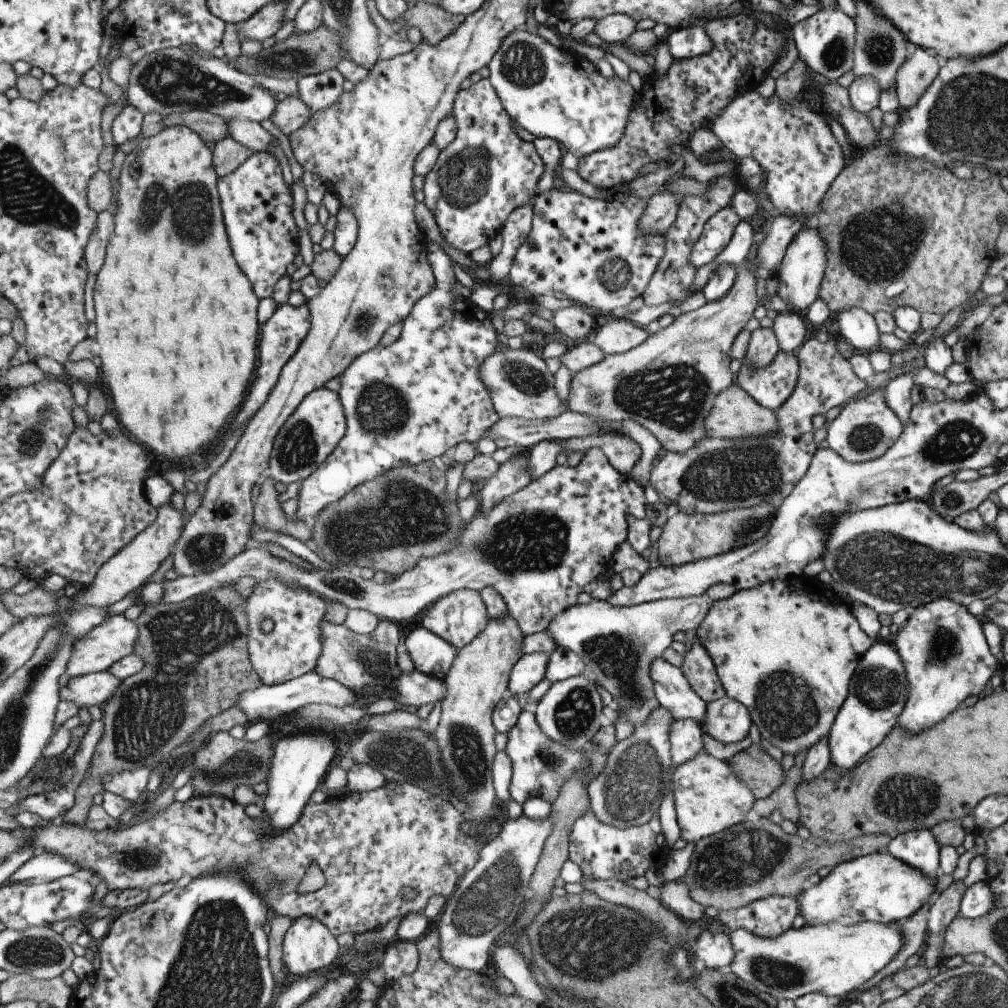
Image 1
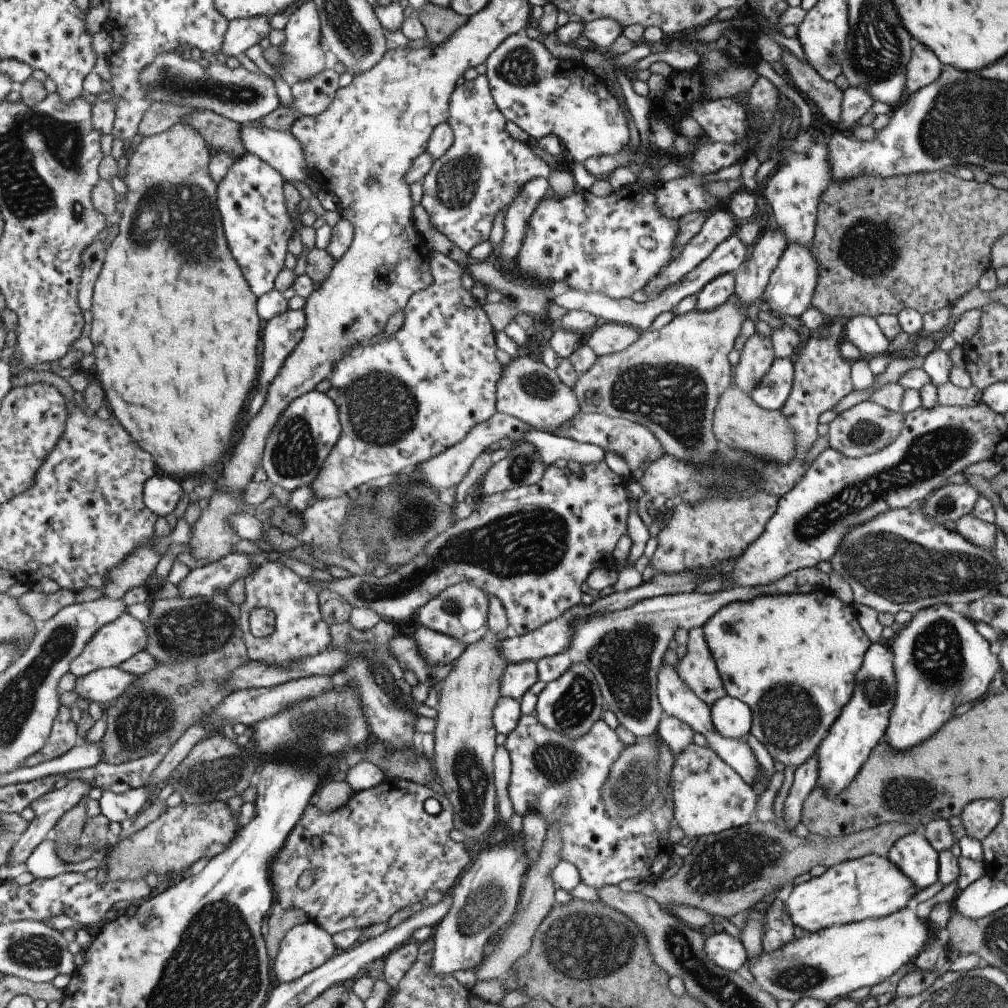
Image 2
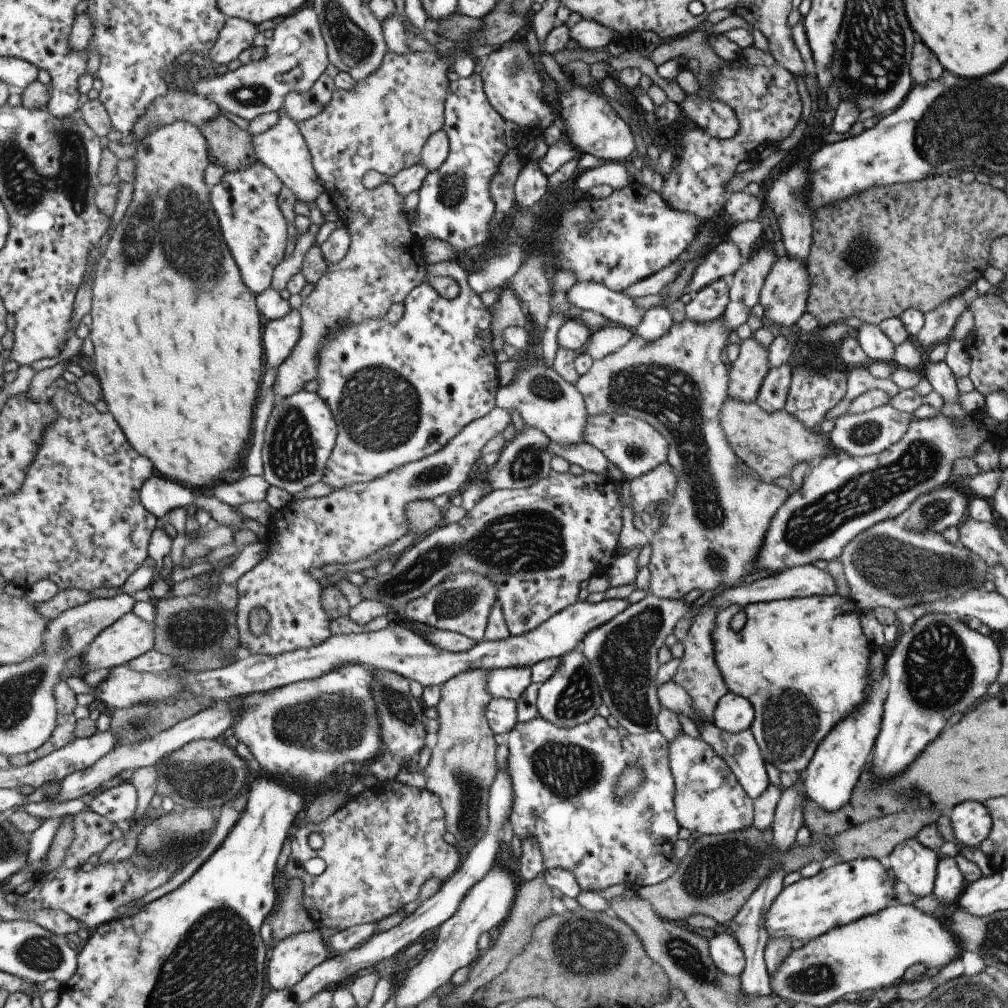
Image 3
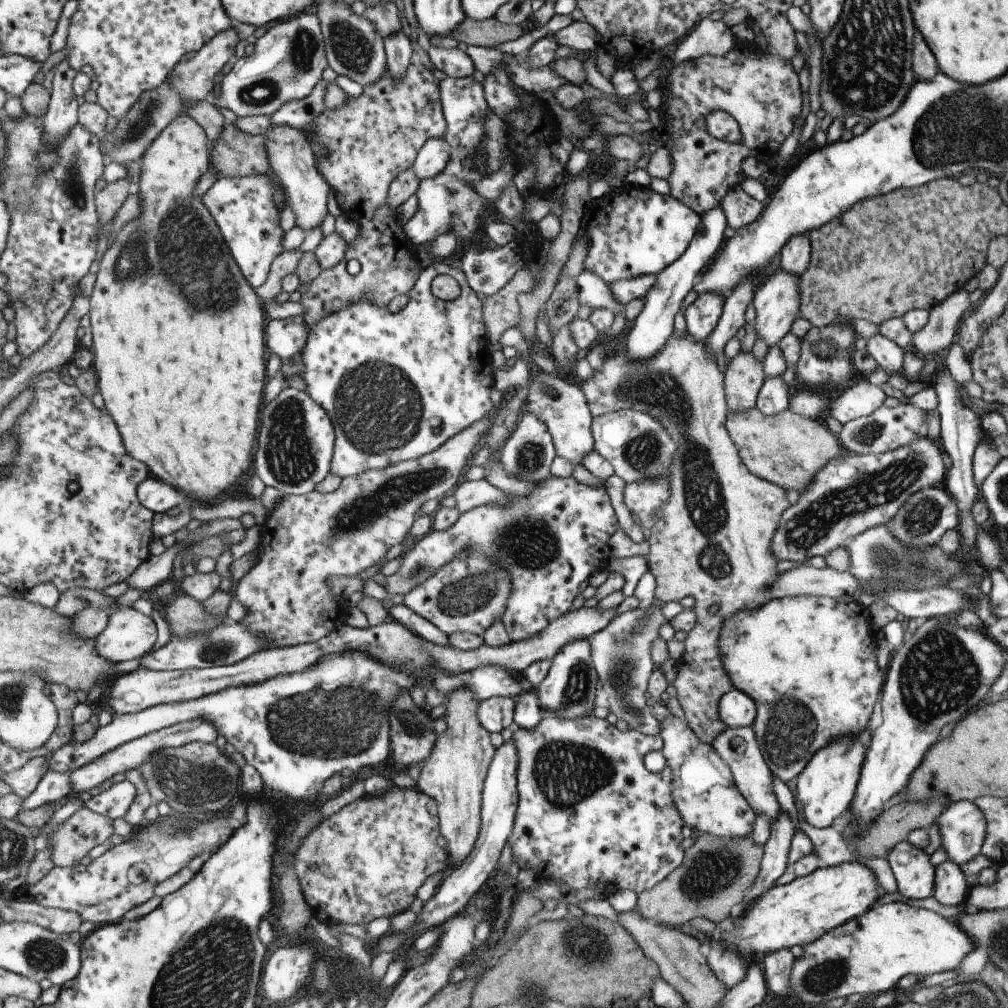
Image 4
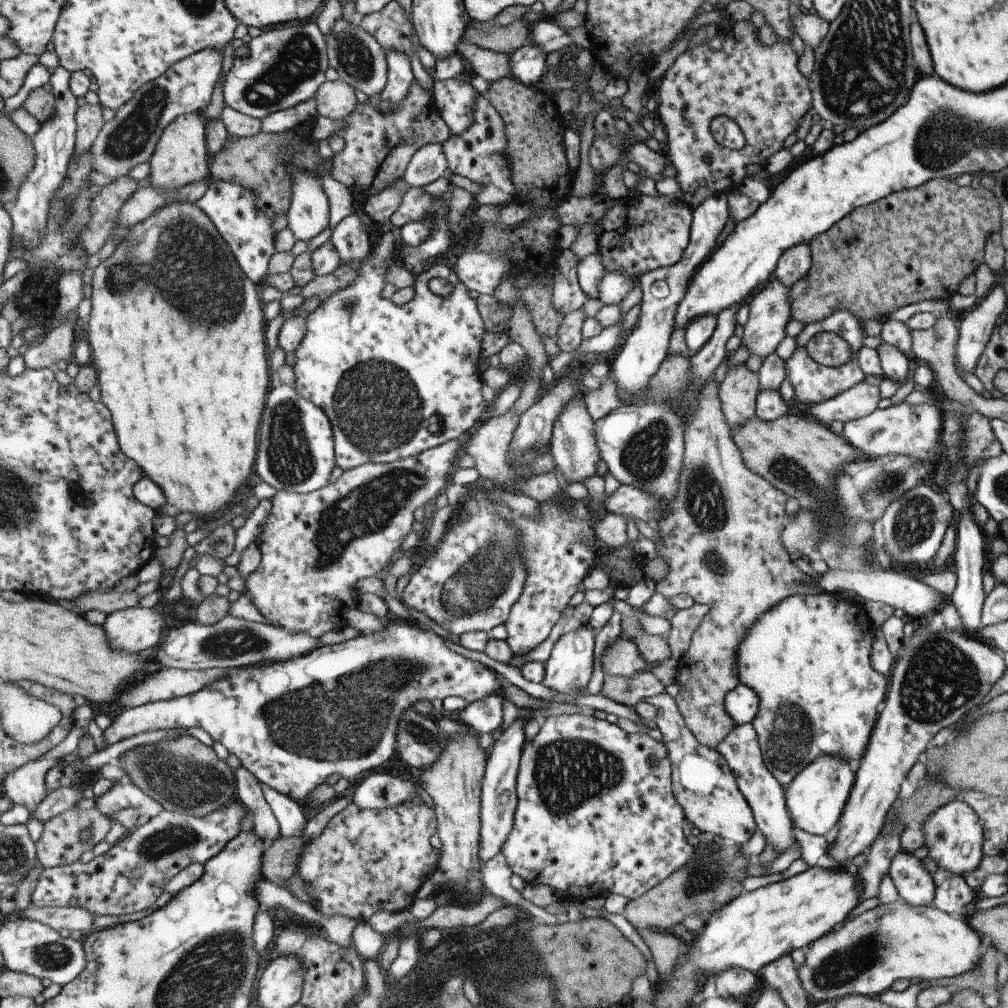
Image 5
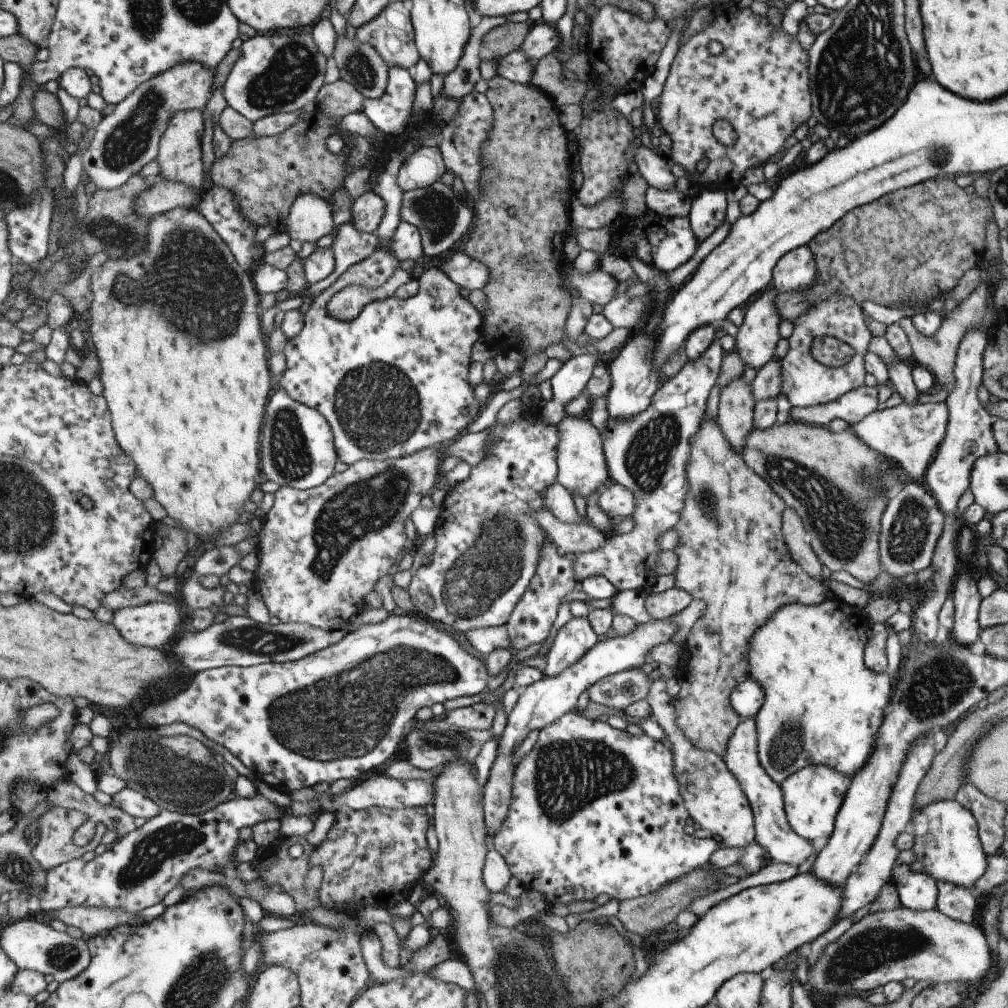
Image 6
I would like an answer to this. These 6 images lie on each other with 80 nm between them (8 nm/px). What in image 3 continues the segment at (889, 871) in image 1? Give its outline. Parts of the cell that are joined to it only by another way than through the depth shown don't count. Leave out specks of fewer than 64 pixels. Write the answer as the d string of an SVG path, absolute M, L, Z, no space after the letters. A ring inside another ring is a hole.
M871 857L825 865L814 876L783 887L769 904L765 914L768 940L787 937L804 943L829 929L875 914L896 903L893 889L896 881L883 861Z

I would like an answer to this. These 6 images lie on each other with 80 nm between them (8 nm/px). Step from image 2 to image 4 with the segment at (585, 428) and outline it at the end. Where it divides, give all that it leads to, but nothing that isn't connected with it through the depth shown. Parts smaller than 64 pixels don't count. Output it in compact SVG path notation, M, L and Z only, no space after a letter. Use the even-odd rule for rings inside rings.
M621 409L592 417L590 424L592 450L612 466L613 472L626 483L667 476L676 444L657 419L646 412Z

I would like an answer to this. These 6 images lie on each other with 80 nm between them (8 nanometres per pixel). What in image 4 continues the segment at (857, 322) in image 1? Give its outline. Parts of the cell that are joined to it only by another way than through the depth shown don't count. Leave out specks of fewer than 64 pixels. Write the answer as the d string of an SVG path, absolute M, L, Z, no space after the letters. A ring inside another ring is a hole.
M878 332L865 339L865 350L889 376L901 371L902 355L905 350L899 348Z

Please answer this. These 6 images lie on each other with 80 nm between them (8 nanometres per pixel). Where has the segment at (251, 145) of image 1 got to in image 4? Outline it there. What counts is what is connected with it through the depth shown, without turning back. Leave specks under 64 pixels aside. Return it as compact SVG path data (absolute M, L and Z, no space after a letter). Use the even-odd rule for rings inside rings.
M289 125L270 126L264 136L264 151L270 170L280 182L285 194L286 204L293 209L295 225L305 232L321 224L326 210L329 186L319 174L309 140L301 130Z

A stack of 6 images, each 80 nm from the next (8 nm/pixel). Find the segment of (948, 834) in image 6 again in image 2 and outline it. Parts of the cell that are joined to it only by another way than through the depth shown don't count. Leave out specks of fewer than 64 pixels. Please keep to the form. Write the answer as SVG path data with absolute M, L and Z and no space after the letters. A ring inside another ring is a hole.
M977 799L967 803L958 816L966 836L981 840L997 826L1001 816L1001 805L995 799Z

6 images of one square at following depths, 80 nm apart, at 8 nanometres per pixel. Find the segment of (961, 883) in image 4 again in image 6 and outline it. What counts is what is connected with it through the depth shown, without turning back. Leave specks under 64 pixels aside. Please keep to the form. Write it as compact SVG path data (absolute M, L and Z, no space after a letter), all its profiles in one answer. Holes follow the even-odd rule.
M936 882L937 896L936 896L936 909L951 917L953 920L958 920L967 924L975 924L975 916L977 915L975 904L976 893L972 889L958 887L945 882Z

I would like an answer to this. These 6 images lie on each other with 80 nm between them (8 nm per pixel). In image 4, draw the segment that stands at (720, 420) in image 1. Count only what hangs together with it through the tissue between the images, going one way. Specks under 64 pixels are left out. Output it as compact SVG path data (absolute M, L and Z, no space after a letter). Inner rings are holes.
M755 407L741 412L728 410L724 425L745 468L757 478L769 481L785 490L795 488L800 493L829 459L849 455L849 452L840 446L835 434L832 434L822 421L803 418L788 408L779 414L769 416L762 415Z

